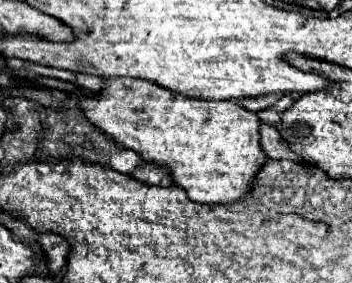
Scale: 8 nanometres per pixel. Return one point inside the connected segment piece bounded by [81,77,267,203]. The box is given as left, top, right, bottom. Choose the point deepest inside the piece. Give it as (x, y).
(209, 146)

